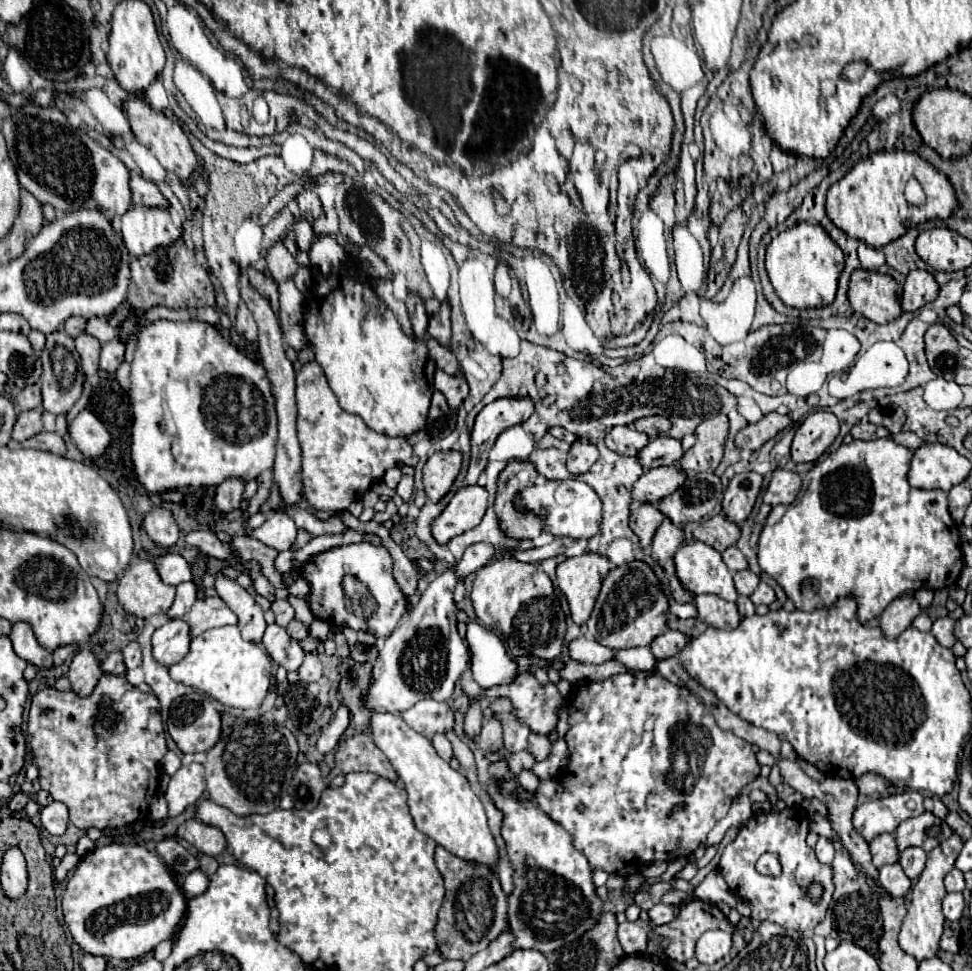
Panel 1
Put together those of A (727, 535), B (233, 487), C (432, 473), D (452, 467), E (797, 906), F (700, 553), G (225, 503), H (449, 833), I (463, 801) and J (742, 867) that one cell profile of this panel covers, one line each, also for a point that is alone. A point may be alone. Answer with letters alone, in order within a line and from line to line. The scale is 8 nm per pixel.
A
B G
C D
E J
F
H I

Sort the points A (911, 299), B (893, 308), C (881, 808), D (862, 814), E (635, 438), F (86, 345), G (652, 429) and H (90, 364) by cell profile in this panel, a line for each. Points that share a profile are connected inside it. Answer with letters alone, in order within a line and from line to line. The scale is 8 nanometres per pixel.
A
B
C D
E
F H
G

